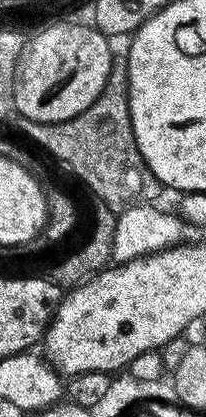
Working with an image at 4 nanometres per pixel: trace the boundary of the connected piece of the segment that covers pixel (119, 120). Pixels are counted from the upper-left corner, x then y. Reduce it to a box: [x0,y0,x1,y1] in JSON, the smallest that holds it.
[19,33,163,212]

